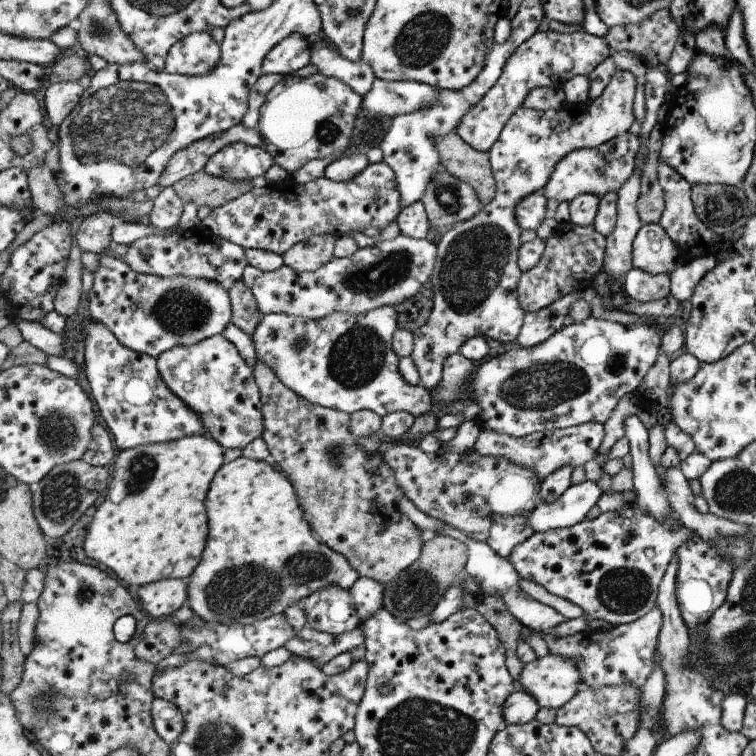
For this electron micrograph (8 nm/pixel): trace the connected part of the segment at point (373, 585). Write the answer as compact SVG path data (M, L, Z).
M363 577L350 588L362 624L384 608L386 585L371 577Z

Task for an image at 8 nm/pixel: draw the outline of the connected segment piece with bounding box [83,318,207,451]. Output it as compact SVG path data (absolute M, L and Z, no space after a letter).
M91 319L84 328L83 370L92 397L98 402L100 414L121 451L207 433L200 414L187 406L163 380L157 358L125 346L106 324Z

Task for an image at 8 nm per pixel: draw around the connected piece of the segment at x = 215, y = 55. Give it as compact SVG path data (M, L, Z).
M208 31L196 32L177 41L166 60L166 70L199 76L213 72L222 60L222 46Z

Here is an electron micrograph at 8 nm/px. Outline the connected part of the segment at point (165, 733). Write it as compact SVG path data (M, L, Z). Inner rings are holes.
M156 698L152 714L158 733L170 745L177 742L185 732L186 720L183 711L174 702Z

